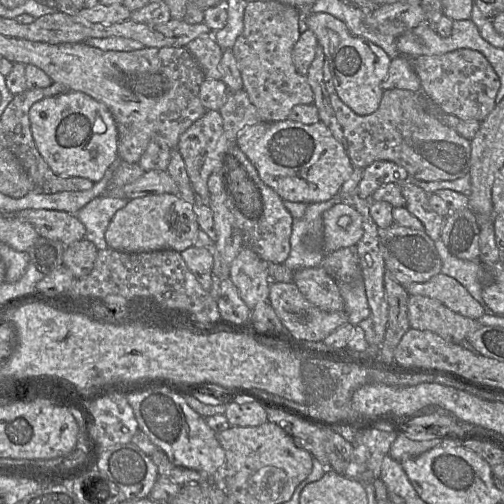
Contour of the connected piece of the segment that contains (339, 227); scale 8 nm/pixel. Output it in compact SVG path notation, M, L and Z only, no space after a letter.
M340 201L326 210L323 215L323 241L321 253L324 255L341 248L357 245L363 236L363 220L361 214L348 201Z

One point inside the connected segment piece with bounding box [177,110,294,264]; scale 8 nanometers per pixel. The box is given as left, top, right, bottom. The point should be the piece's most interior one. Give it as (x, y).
(265, 224)

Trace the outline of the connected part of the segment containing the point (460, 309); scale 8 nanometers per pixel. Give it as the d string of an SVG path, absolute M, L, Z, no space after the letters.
M441 272L427 282L409 284L406 290L410 296L434 298L450 310L473 320L485 314L484 306L462 284Z

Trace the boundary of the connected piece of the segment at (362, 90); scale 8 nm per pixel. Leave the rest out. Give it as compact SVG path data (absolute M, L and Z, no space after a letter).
M316 13L303 16L303 22L317 37L324 55L330 61L330 72L336 94L340 100L359 116L374 113L380 106L384 90L382 83L386 79L392 59L386 52L374 43L353 35L346 24L328 13Z

